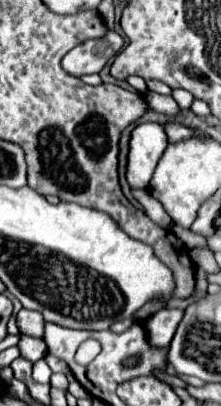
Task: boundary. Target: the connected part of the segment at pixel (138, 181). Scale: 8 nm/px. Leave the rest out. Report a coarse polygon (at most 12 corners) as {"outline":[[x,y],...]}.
{"outline":[[161,124],[135,126],[127,182],[147,188],[167,140]]}

